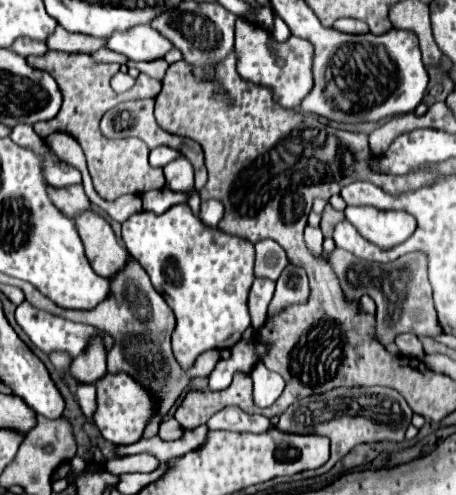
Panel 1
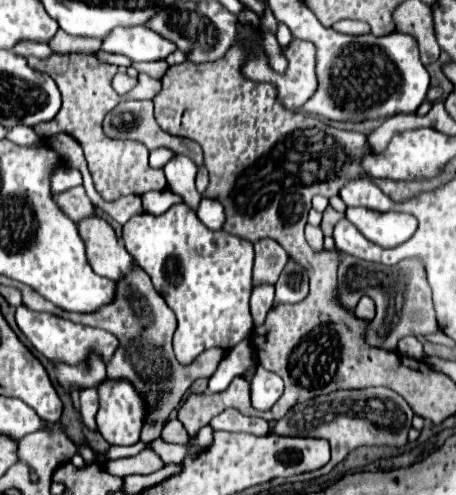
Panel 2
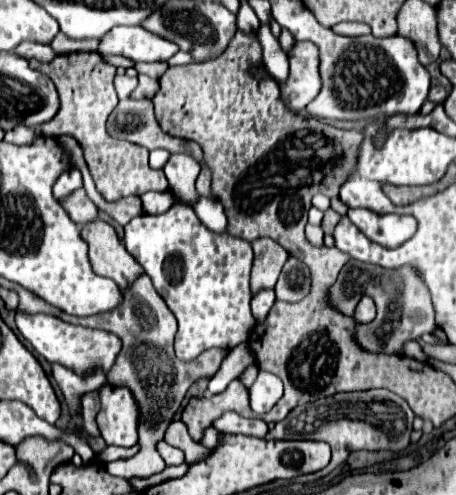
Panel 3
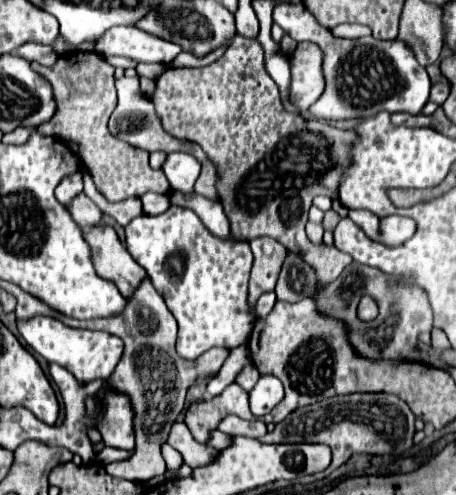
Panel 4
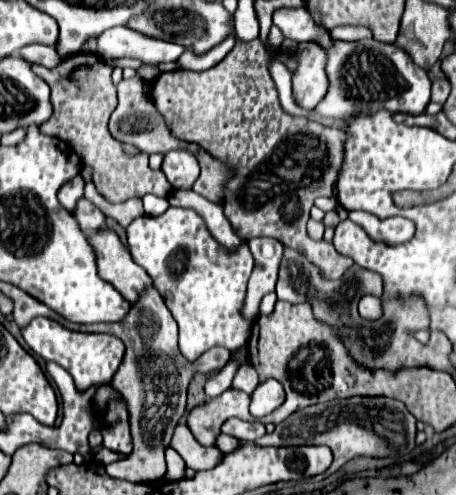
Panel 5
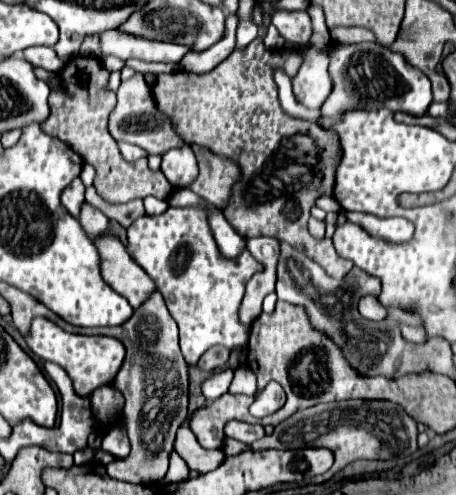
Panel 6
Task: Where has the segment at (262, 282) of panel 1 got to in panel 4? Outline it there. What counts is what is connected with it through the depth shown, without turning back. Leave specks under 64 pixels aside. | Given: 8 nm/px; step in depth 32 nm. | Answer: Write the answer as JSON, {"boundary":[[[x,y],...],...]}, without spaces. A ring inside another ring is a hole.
{"boundary":[[[264,292],[264,294],[256,300],[256,304],[254,304],[254,316],[256,316],[256,318],[266,316],[266,314],[272,310],[274,302],[276,302],[276,294],[274,294],[274,292],[268,292],[268,294]]]}

